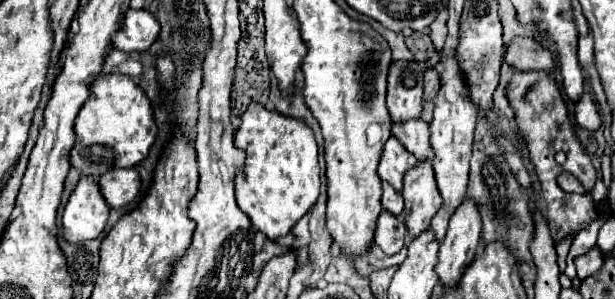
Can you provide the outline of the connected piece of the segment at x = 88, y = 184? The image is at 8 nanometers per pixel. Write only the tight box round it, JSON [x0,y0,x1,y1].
[62,176,110,242]

